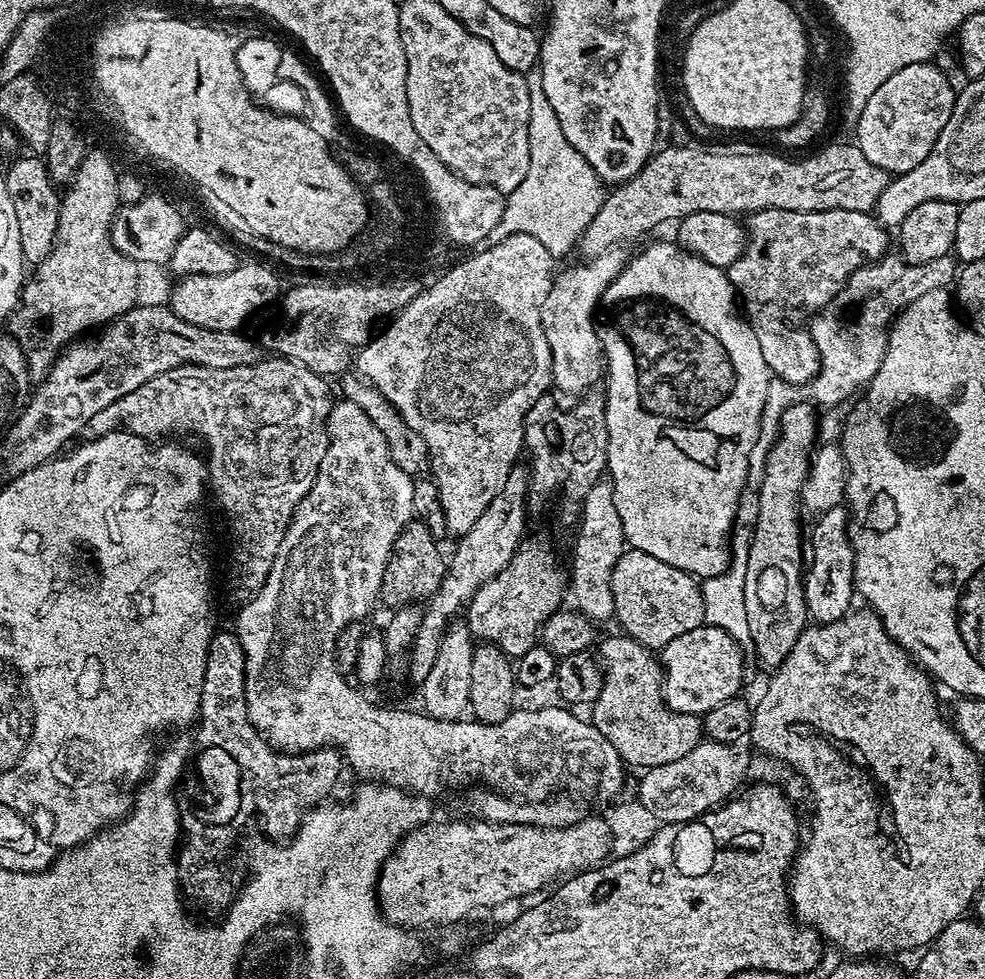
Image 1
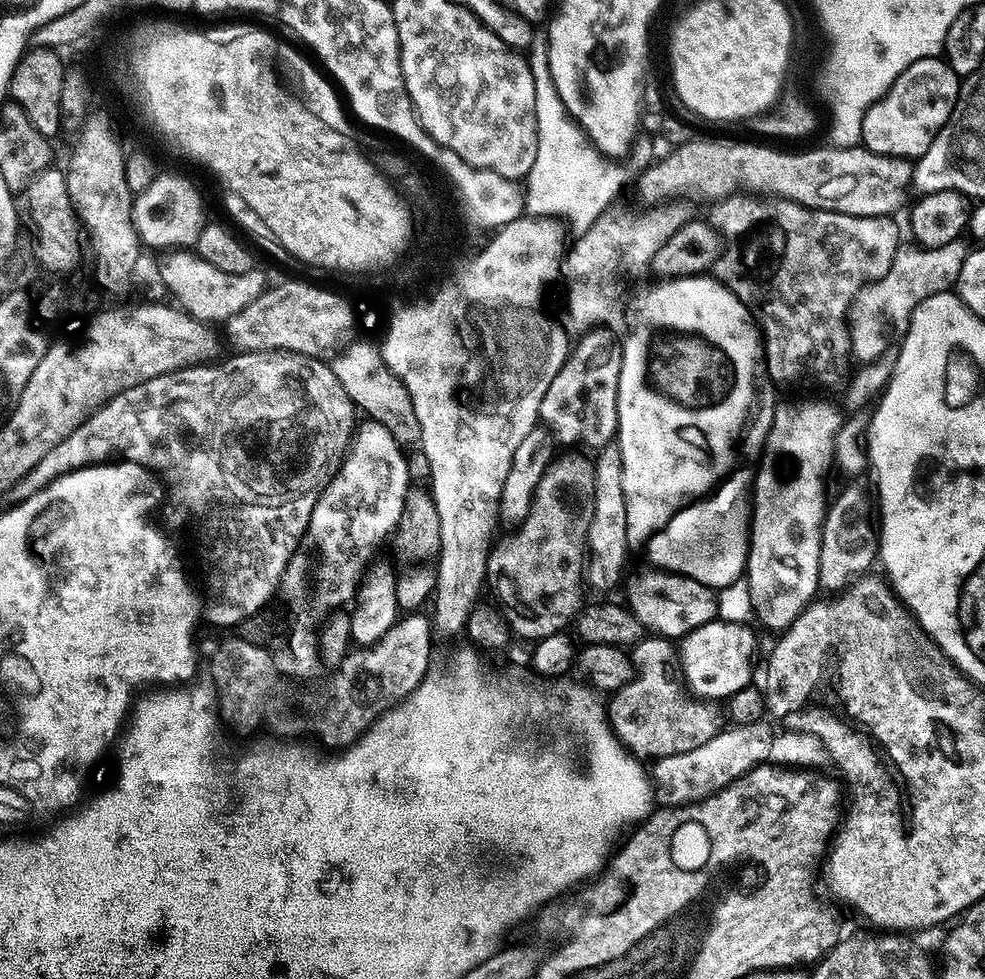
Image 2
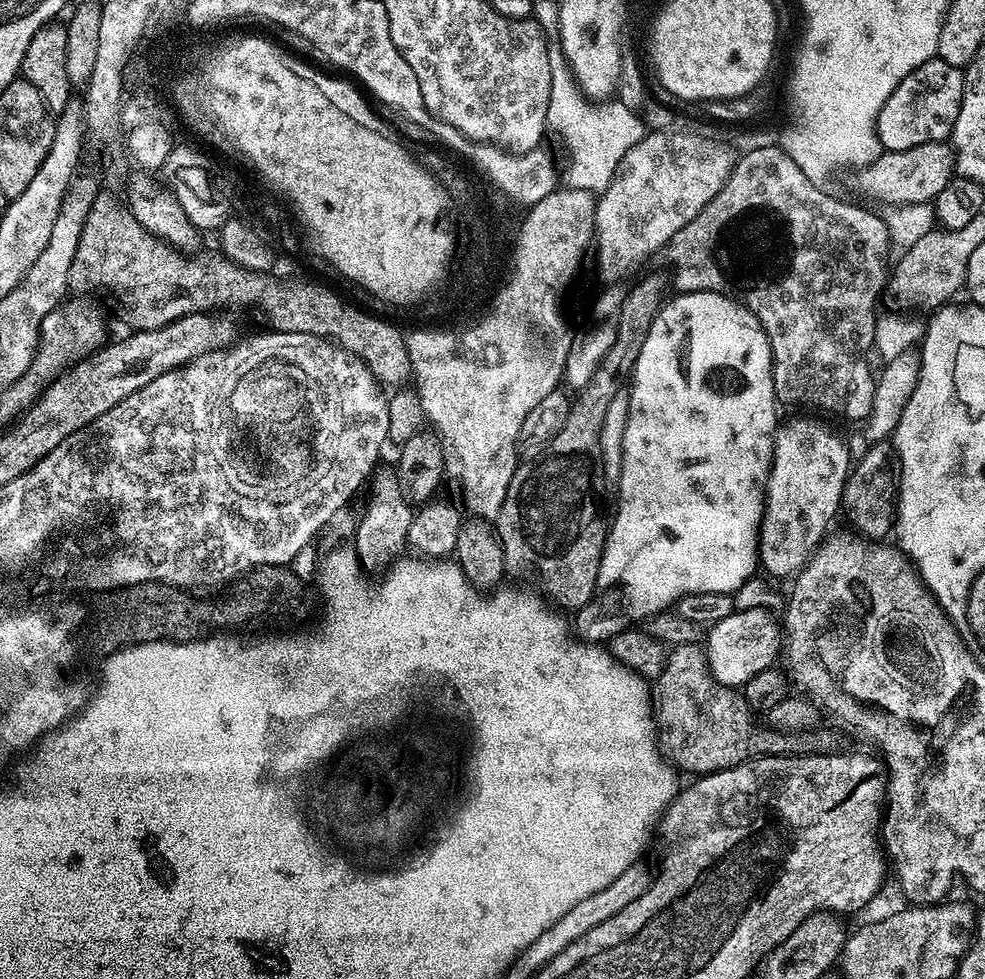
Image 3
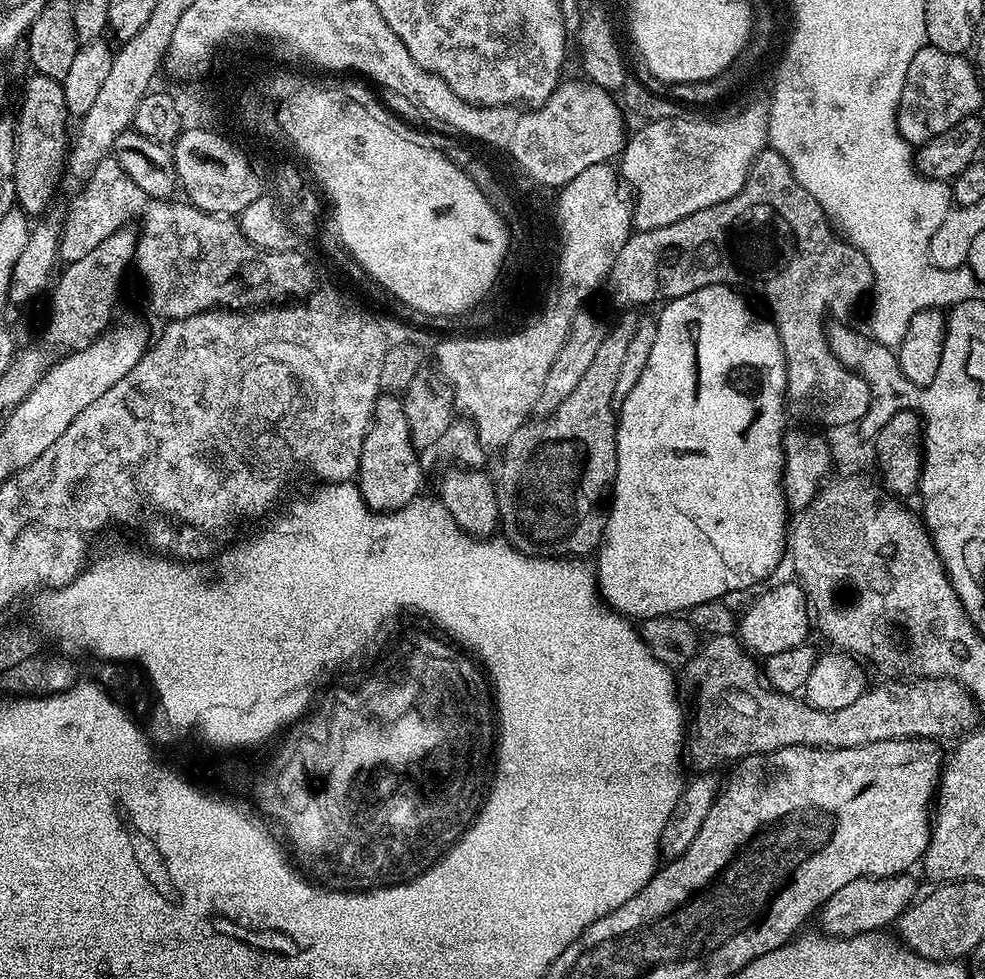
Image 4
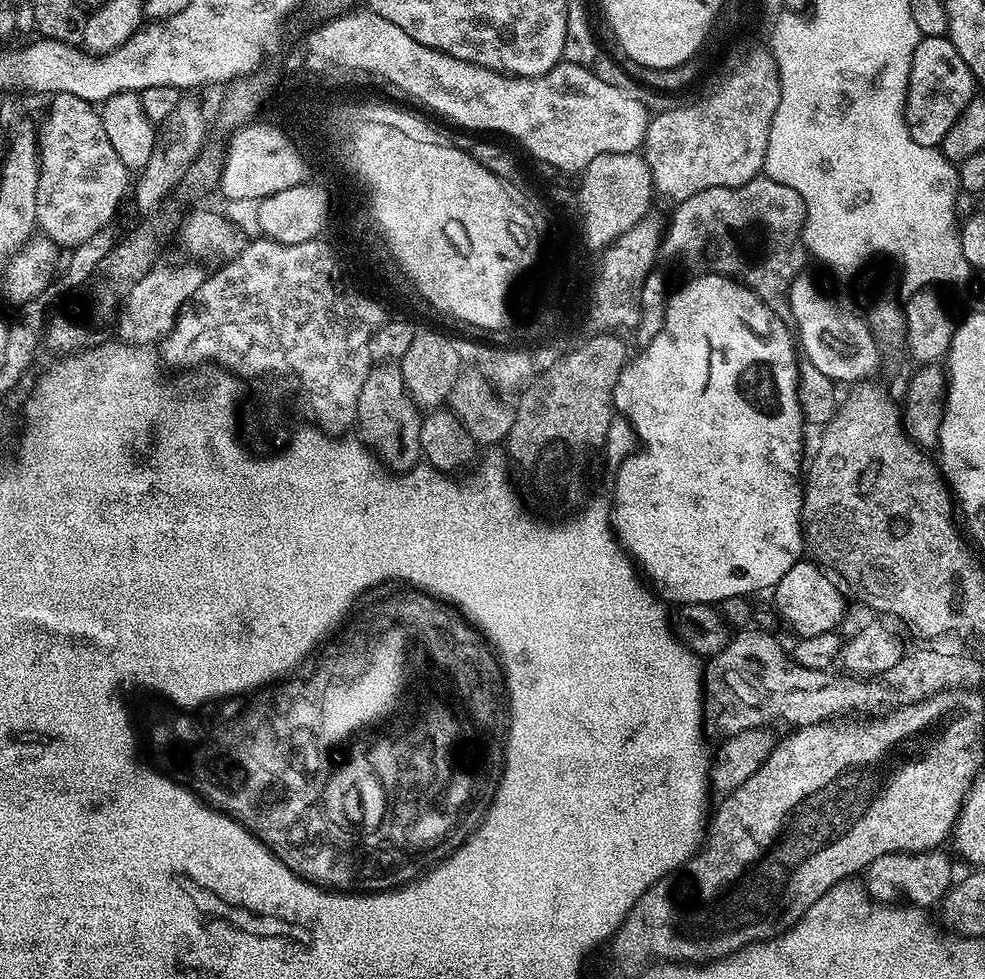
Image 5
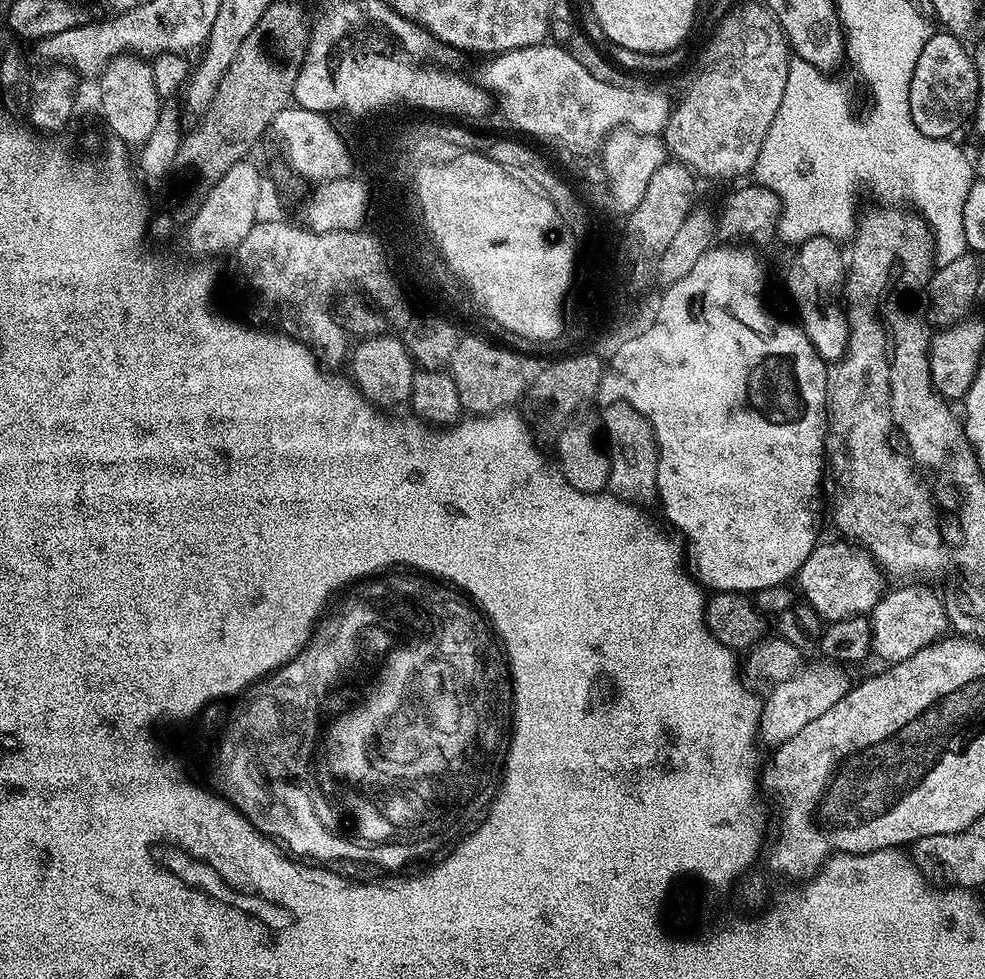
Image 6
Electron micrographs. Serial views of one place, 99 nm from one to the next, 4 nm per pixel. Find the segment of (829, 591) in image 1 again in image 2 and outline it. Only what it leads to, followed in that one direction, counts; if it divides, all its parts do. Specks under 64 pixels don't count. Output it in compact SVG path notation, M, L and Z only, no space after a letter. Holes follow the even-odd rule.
M848 484L844 489L841 490L840 493L835 493L834 499L829 503L827 512L824 513L824 525L822 526L822 546L820 547L820 557L818 558L818 574L820 575L820 588L826 590L826 588L836 588L832 590L840 590L844 587L847 587L853 580L865 575L869 571L868 568L871 564L875 565L878 560L878 553L880 550L880 541L878 539L878 528L874 523L873 517L872 520L868 515L874 512L874 500L870 495L869 489L868 492L863 488L860 484Z

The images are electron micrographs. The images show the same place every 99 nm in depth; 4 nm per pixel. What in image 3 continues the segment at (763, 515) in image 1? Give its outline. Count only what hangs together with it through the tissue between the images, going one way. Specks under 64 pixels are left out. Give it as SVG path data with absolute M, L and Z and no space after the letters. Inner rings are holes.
M800 416L797 420L786 421L785 424L783 421L783 423L777 427L772 442L772 468L768 471L768 486L764 490L764 517L760 523L760 558L758 564L763 571L765 568L772 576L788 576L787 578L792 578L808 563L809 558L811 558L813 552L816 551L820 541L824 539L826 533L829 531L830 525L828 525L828 523L835 518L836 512L838 516L838 513L841 511L842 501L844 499L844 483L848 481L850 471L848 452L850 453L850 448L846 440L843 440L830 425L823 424L820 420L811 420L808 416Z

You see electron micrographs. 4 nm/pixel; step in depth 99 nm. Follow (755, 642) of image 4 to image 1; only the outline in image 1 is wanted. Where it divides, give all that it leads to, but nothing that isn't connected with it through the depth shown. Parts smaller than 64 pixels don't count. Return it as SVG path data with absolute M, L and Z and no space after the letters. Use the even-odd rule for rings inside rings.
M709 626L689 630L659 649L658 659L664 670L664 700L676 712L703 717L718 702L726 702L741 691L746 657L726 630Z

